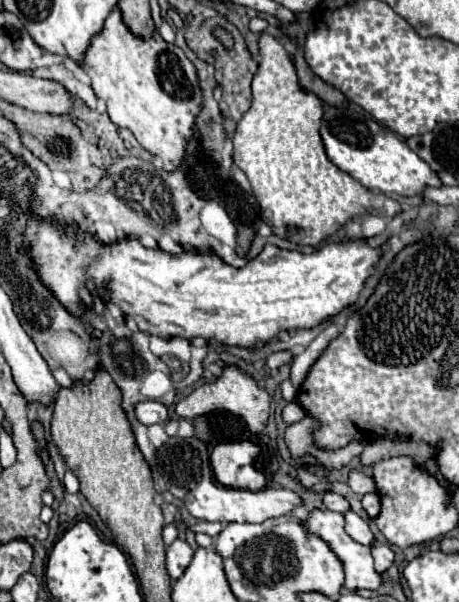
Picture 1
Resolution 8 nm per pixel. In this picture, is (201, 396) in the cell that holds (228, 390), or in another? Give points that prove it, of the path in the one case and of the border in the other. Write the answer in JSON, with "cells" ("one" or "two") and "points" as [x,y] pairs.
{"cells":"one","points":[[223,394]]}

